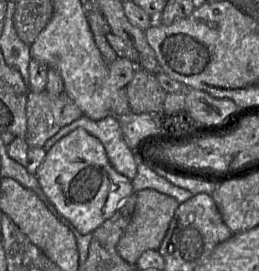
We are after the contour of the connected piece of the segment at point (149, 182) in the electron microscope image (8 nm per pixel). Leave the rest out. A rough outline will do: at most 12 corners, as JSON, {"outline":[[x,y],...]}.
{"outline":[[142,162],[131,180],[134,193],[152,189],[183,203],[190,191],[171,184]]}

